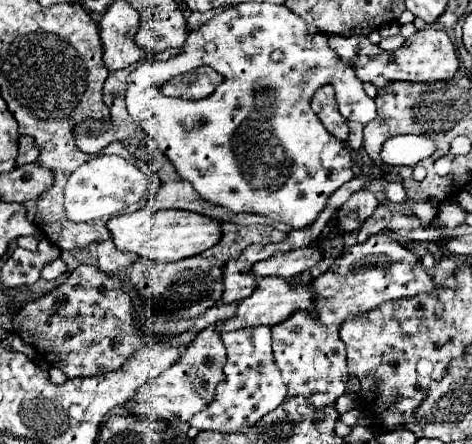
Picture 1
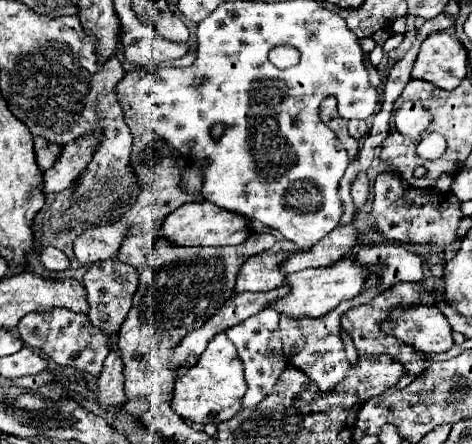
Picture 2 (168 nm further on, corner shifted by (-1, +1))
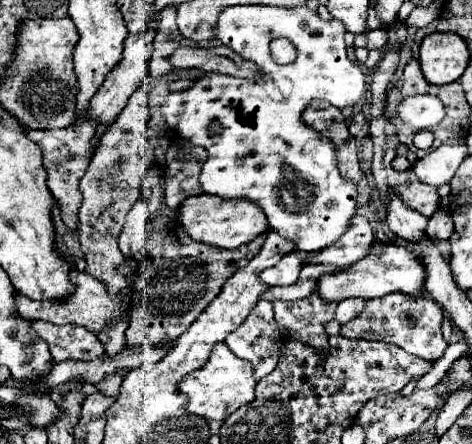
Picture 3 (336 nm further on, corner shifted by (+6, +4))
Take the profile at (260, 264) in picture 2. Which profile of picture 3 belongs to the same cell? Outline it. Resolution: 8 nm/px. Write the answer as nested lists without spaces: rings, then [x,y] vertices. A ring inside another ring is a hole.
[[[293,251],[289,255],[283,255],[281,261],[275,267],[269,267],[261,271],[261,281],[267,285],[289,285],[293,279],[297,279],[301,265],[305,263],[307,253],[303,251]]]

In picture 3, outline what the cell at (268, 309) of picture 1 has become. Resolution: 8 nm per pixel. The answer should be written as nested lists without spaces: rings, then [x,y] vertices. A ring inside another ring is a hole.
[[[375,241],[369,247],[369,253],[363,259],[359,259],[357,263],[353,263],[351,267],[337,271],[337,273],[321,275],[317,279],[315,293],[319,293],[319,297],[329,303],[339,303],[349,297],[375,299],[375,297],[383,297],[393,291],[401,291],[401,293],[417,297],[417,295],[421,295],[423,283],[425,283],[425,271],[423,271],[421,261],[415,253],[411,253],[405,247],[395,245],[395,243]]]

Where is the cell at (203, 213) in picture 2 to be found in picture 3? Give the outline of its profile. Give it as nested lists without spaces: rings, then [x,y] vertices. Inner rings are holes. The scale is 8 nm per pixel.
[[[205,193],[185,199],[177,209],[177,221],[191,239],[199,243],[215,245],[215,247],[225,247],[225,249],[241,247],[249,243],[251,239],[255,239],[257,235],[269,231],[269,223],[263,211],[259,211],[257,205],[249,203],[249,199],[227,199],[225,201],[213,195],[205,195]]]

